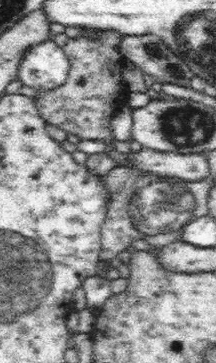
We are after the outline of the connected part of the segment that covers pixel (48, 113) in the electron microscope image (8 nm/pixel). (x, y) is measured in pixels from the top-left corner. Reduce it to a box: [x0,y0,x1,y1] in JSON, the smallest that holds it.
[32,28,125,147]

